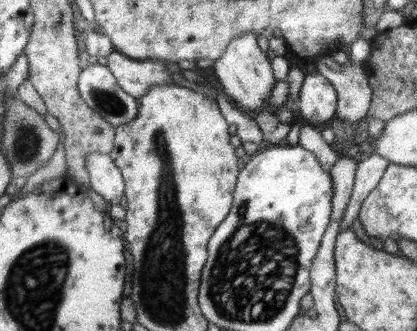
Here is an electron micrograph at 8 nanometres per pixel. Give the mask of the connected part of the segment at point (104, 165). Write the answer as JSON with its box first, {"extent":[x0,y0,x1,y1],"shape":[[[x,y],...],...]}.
{"extent":[86,152,125,202],"shape":[[[94,152],[86,159],[91,189],[106,201],[118,202],[125,193],[125,181],[121,170],[109,155]]]}

